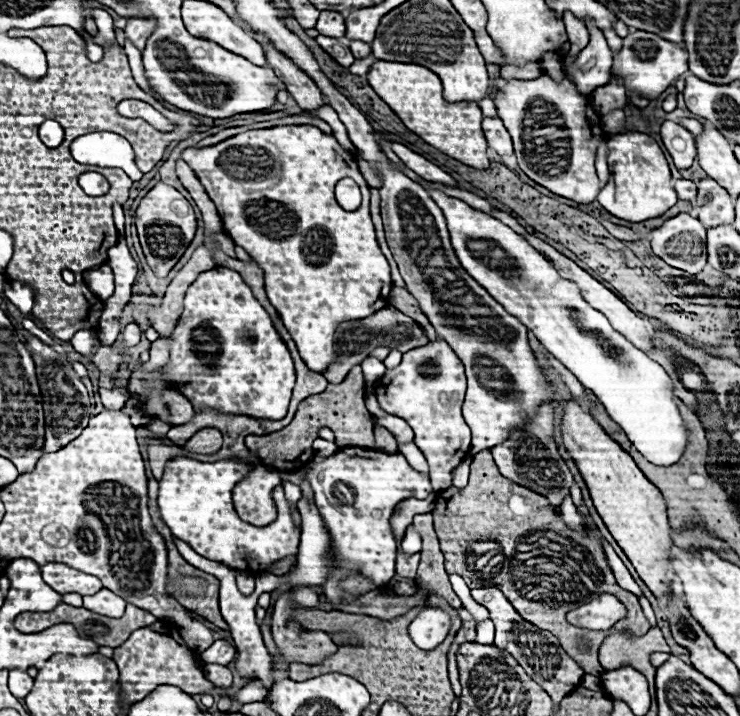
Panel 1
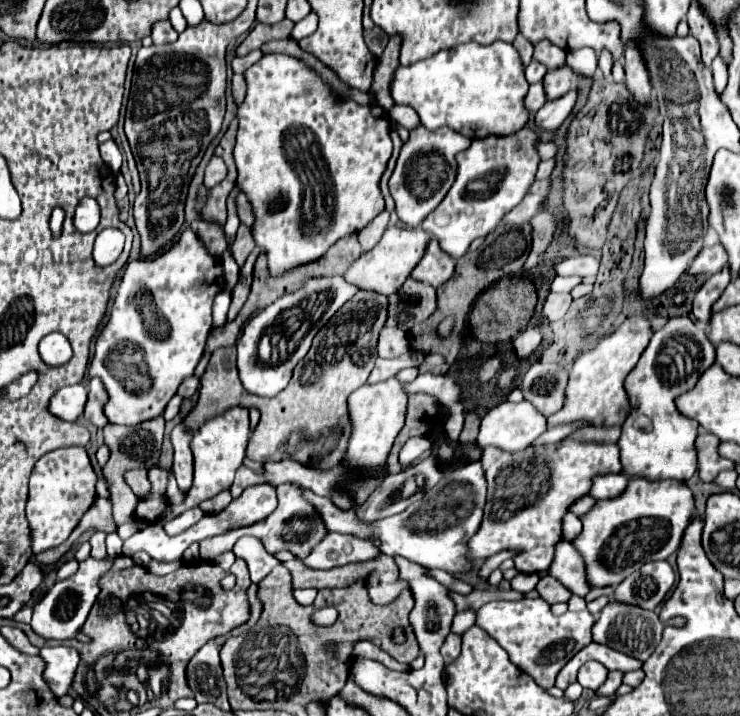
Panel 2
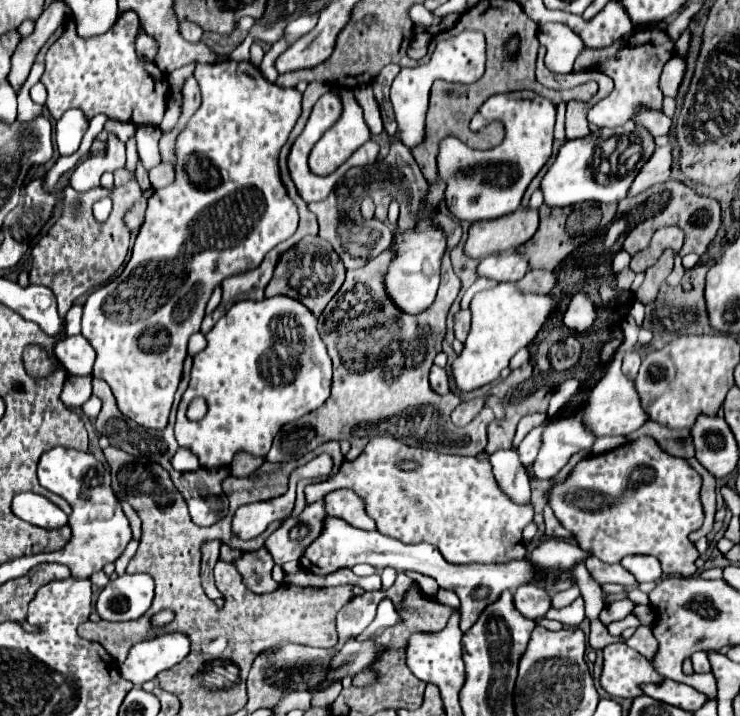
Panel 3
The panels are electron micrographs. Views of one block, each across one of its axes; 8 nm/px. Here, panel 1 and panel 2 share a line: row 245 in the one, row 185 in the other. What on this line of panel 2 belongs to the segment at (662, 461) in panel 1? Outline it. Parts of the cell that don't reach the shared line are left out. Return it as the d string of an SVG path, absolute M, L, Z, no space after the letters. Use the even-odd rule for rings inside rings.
M522 128L506 138L474 138L470 148L456 156L456 180L442 204L424 220L424 228L428 228L428 232L436 236L440 248L448 256L464 256L474 238L486 236L488 232L496 230L502 222L502 216L522 200L534 180L534 172L540 162L534 150L536 142L536 130Z

